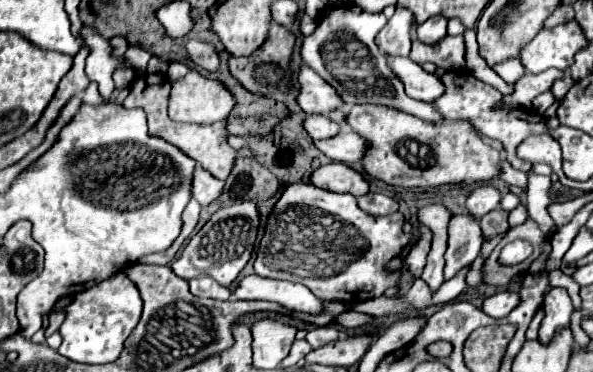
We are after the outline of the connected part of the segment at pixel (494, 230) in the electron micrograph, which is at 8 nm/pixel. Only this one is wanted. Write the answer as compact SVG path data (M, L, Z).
M500 207L483 216L480 228L484 237L494 236L506 232L509 228L509 212L503 211Z

